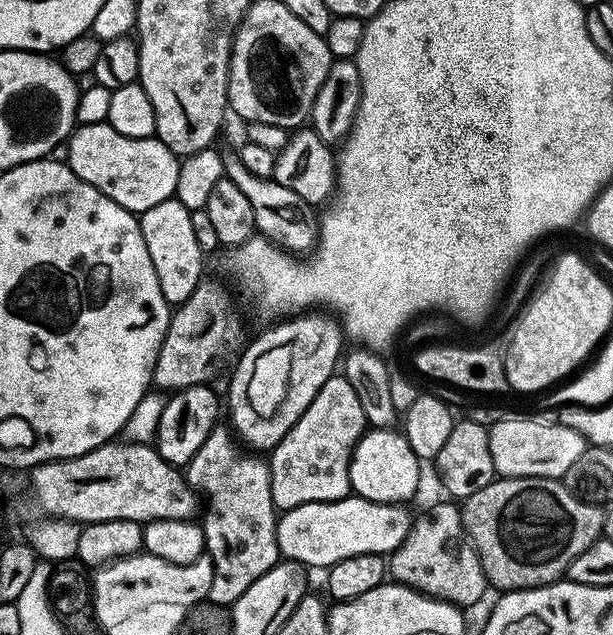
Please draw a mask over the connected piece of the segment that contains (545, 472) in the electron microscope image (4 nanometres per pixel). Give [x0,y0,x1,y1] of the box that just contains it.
[488,416,588,478]

